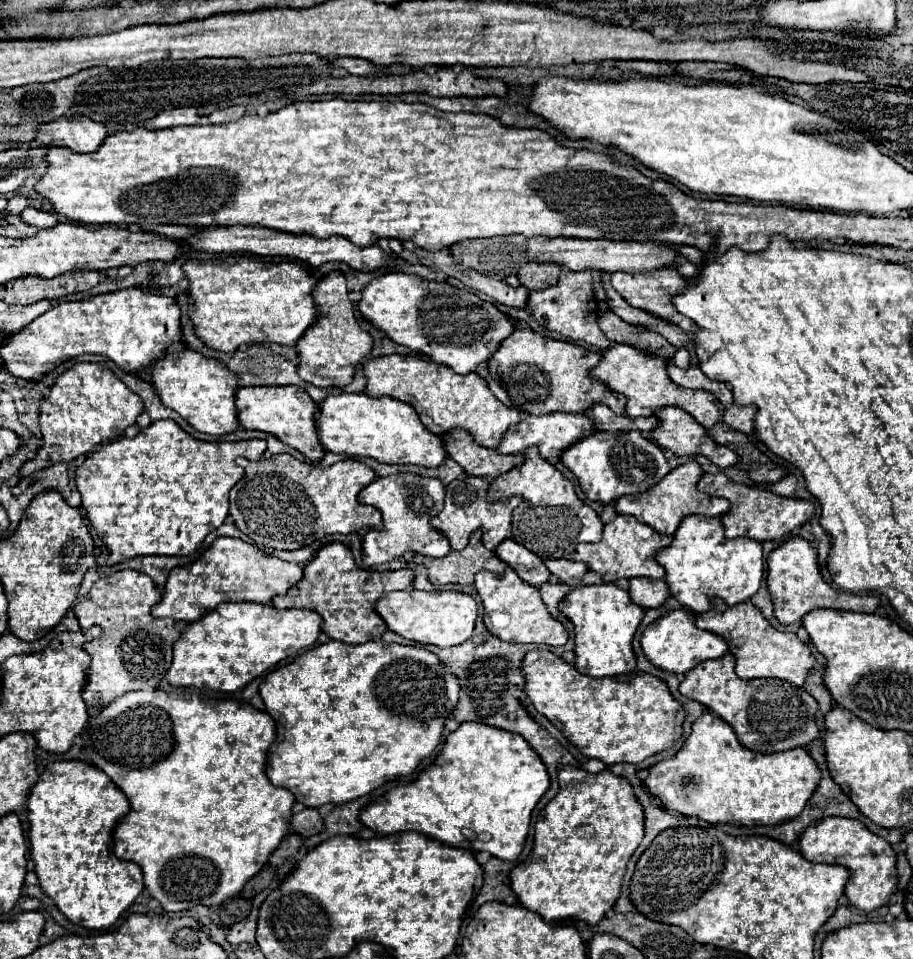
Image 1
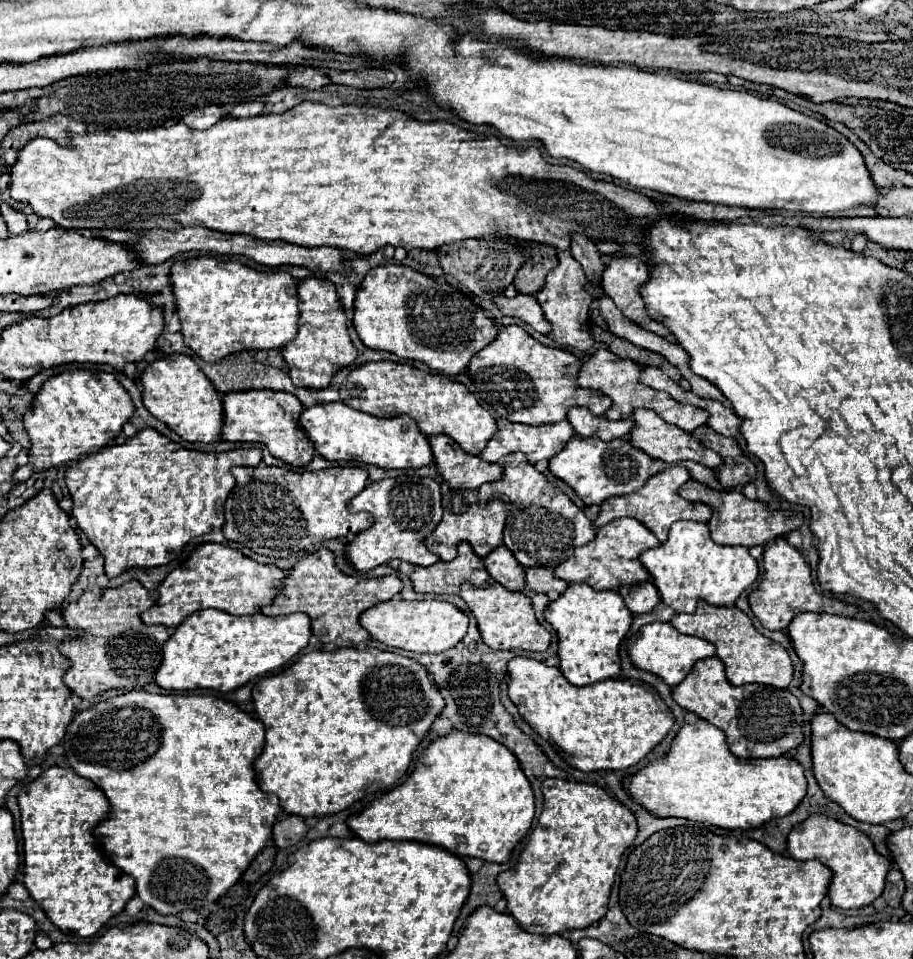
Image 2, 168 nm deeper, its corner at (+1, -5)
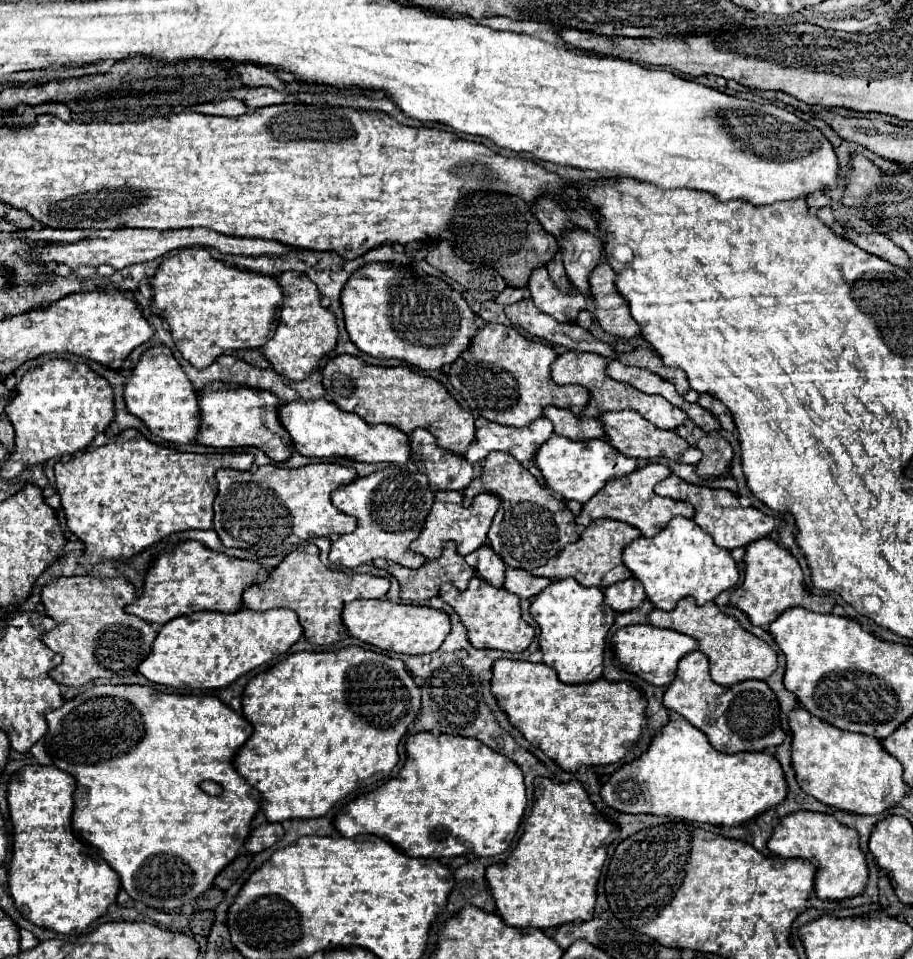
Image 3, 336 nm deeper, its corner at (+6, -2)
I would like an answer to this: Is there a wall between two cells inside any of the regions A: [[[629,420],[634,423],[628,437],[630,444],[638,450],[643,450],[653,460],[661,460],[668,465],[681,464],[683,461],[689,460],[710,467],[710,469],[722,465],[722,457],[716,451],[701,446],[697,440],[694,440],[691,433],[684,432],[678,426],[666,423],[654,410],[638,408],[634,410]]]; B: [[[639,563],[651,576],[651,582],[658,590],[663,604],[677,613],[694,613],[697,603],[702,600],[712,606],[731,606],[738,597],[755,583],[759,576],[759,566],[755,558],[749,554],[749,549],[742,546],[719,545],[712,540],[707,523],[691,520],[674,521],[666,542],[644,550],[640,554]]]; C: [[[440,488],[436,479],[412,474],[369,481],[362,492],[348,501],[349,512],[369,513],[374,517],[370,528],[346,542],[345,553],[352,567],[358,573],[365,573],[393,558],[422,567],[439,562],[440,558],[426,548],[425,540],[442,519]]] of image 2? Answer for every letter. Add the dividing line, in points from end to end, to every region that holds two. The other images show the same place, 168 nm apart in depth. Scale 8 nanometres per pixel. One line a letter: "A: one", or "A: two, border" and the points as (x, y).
A: one
B: one
C: one

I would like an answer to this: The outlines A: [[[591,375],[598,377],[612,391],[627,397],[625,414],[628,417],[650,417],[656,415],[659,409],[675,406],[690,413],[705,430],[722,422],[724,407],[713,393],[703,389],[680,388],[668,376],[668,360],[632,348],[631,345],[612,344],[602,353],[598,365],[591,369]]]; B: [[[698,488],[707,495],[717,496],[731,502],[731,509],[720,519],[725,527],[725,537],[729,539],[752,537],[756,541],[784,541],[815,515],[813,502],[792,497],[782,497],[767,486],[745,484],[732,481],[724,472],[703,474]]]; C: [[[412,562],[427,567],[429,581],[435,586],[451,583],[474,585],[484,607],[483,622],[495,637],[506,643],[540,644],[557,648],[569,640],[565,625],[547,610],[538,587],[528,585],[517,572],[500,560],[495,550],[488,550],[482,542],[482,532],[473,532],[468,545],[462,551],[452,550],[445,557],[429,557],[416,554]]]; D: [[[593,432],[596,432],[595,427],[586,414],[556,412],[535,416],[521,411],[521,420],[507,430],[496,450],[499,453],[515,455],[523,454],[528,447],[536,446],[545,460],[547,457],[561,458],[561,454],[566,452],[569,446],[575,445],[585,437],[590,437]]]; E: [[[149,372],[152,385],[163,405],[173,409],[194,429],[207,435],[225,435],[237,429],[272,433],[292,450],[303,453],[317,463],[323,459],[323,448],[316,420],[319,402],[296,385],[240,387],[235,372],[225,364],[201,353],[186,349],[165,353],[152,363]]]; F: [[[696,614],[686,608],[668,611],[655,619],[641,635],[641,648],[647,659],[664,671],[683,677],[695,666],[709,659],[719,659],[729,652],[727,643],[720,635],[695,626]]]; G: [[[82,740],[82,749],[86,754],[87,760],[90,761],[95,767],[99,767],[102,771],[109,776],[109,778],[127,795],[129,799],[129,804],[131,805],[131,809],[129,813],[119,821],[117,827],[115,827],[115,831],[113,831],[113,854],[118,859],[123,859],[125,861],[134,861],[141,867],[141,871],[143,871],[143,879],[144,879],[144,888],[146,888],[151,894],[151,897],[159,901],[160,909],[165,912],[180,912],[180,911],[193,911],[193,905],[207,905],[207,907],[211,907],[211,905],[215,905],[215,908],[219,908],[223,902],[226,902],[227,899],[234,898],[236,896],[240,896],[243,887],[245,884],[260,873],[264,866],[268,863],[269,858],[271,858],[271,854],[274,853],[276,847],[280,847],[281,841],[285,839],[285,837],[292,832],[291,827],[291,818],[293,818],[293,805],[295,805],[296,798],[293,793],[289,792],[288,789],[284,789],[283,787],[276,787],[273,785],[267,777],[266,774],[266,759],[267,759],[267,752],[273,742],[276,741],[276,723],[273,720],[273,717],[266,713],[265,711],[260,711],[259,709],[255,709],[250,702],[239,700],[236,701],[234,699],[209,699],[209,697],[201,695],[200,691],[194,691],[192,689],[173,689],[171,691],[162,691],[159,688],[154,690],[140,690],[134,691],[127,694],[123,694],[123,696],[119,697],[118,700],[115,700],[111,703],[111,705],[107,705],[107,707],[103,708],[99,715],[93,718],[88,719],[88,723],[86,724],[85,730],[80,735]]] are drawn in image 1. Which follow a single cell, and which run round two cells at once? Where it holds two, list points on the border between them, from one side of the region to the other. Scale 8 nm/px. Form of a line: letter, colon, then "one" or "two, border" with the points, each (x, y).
A: one
B: one
C: two, border (507, 566), (501, 573), (487, 569), (480, 570), (473, 577), (474, 584)
D: one
E: two, border (240, 387), (234, 395), (236, 417), (240, 427)
F: one
G: one

